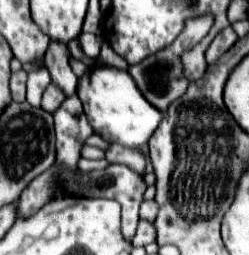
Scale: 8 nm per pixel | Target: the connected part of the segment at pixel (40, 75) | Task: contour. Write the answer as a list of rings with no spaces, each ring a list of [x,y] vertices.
[[[46,67],[28,72],[28,94],[26,100],[35,108],[41,106],[42,95],[51,83],[51,77]]]

